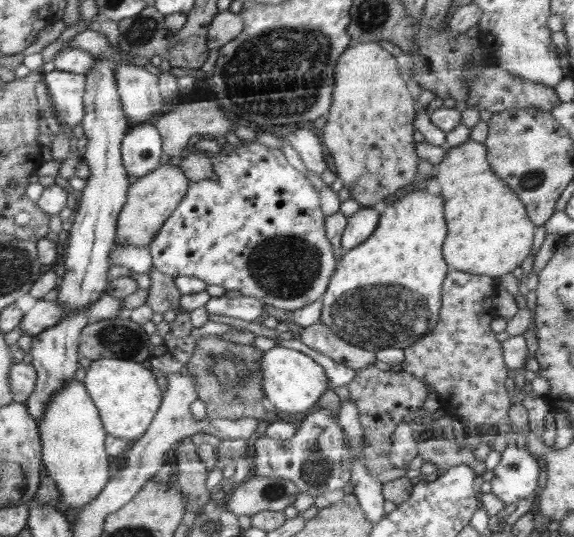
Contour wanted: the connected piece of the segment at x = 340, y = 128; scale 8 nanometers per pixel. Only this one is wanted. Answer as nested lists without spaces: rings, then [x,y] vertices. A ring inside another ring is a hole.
[[[365,41],[349,48],[349,52],[345,52],[345,56],[341,56],[341,64],[337,64],[337,100],[333,100],[333,112],[329,114],[329,120],[323,128],[323,140],[325,140],[325,146],[327,146],[331,158],[334,160],[337,177],[343,181],[344,187],[351,192],[351,199],[356,200],[361,209],[373,207],[375,204],[391,197],[391,194],[397,192],[399,188],[402,189],[407,184],[411,185],[411,182],[416,180],[415,170],[417,170],[418,154],[415,154],[415,144],[413,144],[413,120],[416,120],[417,114],[415,114],[415,100],[413,100],[411,92],[407,90],[405,79],[397,68],[397,62],[395,62],[393,54],[389,54],[377,41]]]

